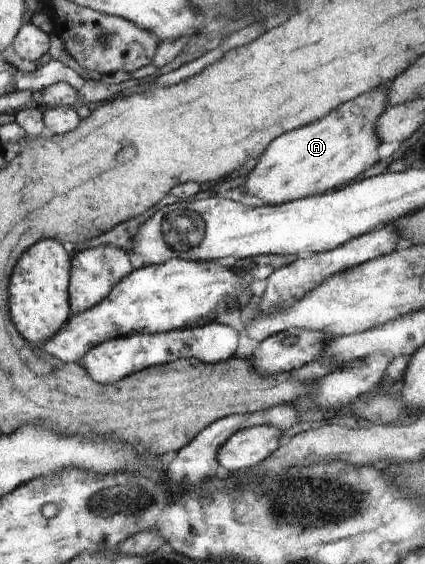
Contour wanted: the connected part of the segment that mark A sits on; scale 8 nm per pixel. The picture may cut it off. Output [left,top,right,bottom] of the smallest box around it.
[245,88,385,205]

